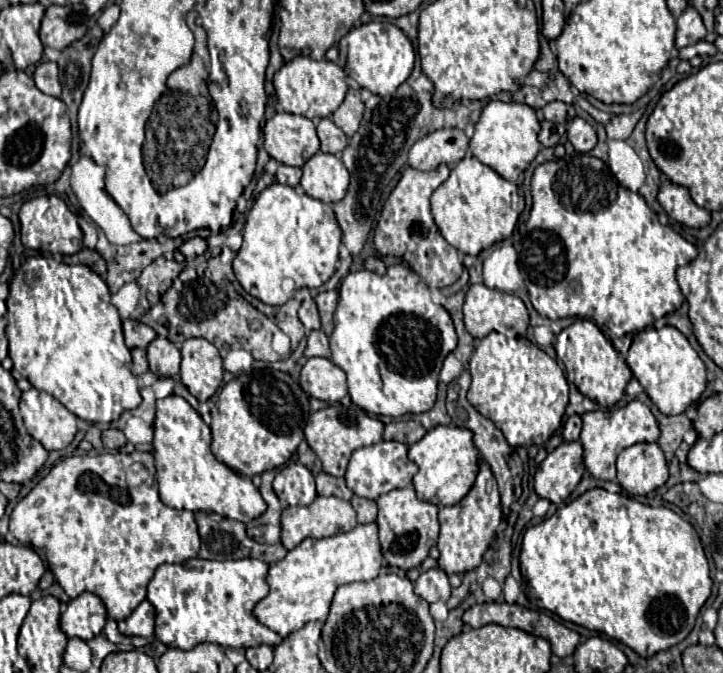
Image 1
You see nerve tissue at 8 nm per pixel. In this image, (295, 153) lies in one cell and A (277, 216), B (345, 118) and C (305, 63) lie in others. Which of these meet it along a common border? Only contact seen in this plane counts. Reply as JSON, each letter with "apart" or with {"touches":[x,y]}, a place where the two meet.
{"A":"apart","B":"apart","C":{"touches":[298,114]}}

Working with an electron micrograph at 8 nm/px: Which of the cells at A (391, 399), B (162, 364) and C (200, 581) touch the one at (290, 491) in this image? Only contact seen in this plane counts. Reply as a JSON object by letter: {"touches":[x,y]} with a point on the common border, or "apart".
{"A":"apart","B":"apart","C":"apart"}

